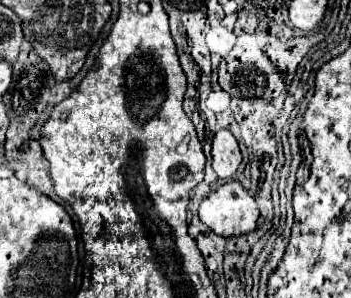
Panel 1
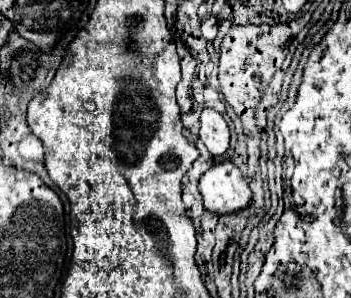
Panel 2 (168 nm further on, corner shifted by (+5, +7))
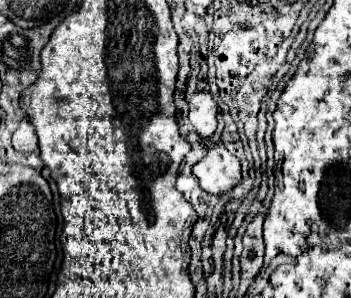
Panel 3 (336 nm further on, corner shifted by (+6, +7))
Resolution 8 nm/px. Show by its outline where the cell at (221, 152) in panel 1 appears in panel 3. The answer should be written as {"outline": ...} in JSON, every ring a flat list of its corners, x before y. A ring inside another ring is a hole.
{"outline":[[208,90,196,92,190,98,190,122,194,126,194,130,202,136,202,138,210,138,218,126,218,106,212,100,212,94]]}

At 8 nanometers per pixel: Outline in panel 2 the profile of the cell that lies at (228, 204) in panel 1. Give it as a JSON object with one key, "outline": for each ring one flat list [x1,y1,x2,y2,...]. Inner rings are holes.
{"outline":[[229,160,209,168,201,176,199,192,203,206,217,216,245,210,251,204,251,188,241,170]]}

